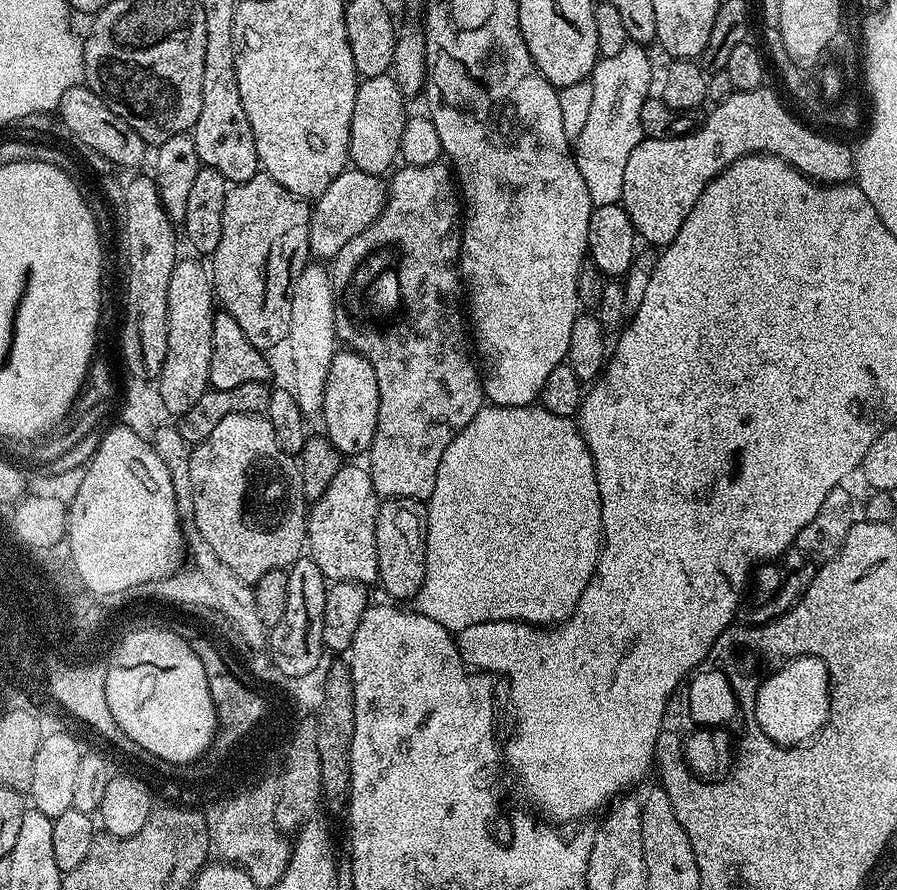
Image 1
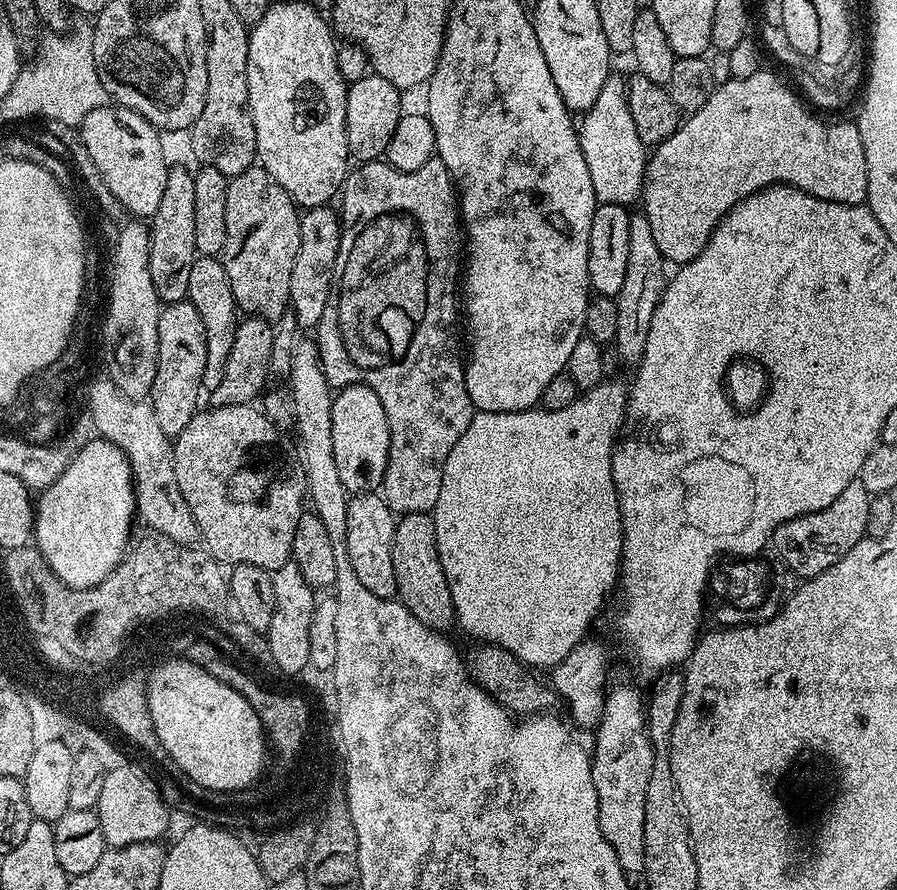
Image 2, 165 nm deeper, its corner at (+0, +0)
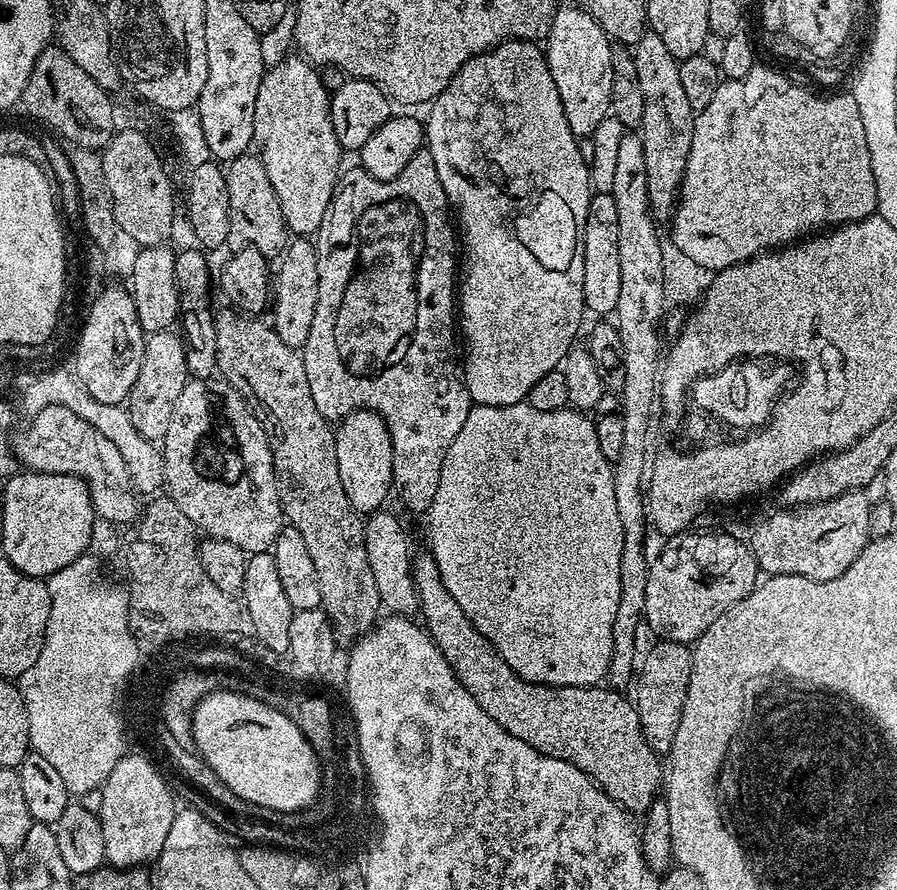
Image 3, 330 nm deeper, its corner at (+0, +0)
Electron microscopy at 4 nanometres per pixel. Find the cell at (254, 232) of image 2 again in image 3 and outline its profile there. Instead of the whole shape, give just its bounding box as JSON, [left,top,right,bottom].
[224,154,290,258]

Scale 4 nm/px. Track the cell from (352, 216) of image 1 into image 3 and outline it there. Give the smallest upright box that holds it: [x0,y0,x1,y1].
[271,238,318,350]

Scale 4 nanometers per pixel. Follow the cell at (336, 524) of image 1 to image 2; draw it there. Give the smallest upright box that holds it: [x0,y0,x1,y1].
[346,494,397,600]

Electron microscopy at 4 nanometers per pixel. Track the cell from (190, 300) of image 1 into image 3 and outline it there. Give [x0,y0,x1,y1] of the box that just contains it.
[126,331,190,442]

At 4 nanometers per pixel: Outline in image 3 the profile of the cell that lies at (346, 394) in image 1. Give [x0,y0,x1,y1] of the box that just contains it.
[335,408,392,514]

